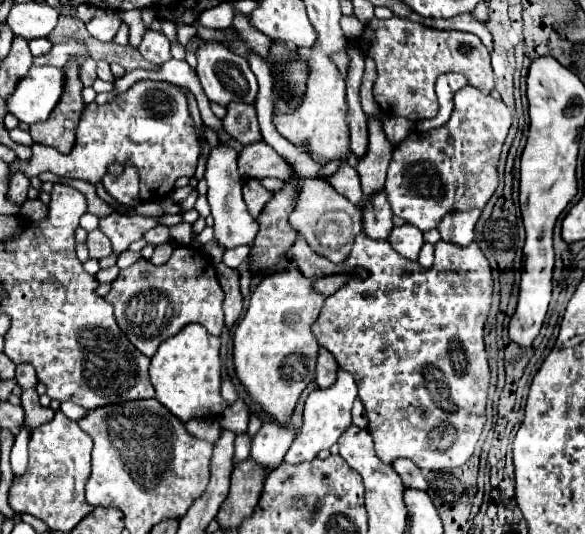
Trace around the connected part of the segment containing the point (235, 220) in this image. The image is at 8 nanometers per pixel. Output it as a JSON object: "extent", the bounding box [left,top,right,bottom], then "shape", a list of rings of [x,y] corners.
{"extent":[205,144,259,248],"shape":[[[215,144],[211,146],[209,158],[207,158],[207,166],[205,166],[205,180],[207,180],[207,198],[209,198],[209,206],[211,206],[211,216],[215,218],[215,238],[221,246],[225,248],[235,248],[241,244],[251,244],[257,236],[259,224],[255,222],[255,218],[249,216],[247,206],[243,202],[241,196],[241,186],[243,186],[243,178],[237,170],[237,150],[231,148],[229,144]]]}

